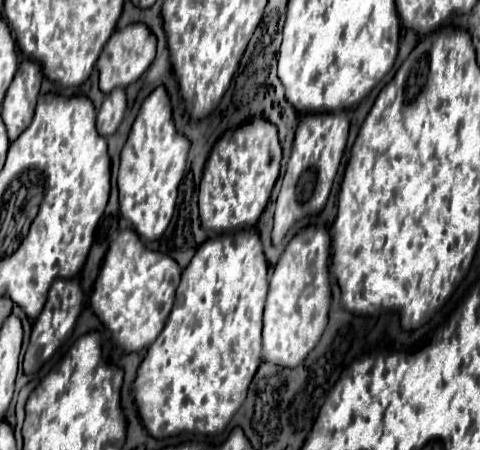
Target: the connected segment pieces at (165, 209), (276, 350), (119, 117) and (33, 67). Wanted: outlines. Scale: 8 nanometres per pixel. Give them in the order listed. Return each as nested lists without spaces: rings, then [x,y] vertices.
[[[157,87],[141,105],[141,111],[133,123],[129,139],[121,151],[119,165],[119,203],[121,215],[133,223],[133,229],[143,239],[159,239],[173,213],[177,203],[177,187],[185,173],[185,161],[189,151],[189,139],[177,133],[171,117],[169,95],[163,87]]]
[[[307,227],[297,233],[283,251],[269,283],[263,315],[263,361],[295,369],[321,339],[327,327],[331,301],[329,289],[331,235],[325,227]]]
[[[115,89],[113,93],[109,93],[99,109],[99,115],[97,115],[97,131],[103,135],[103,137],[109,137],[113,135],[121,121],[123,121],[123,115],[125,115],[125,109],[127,109],[127,95],[123,89]]]
[[[31,59],[21,61],[1,109],[9,141],[15,141],[29,127],[37,95],[41,89],[41,81],[43,81],[41,65],[37,65],[37,61]]]

